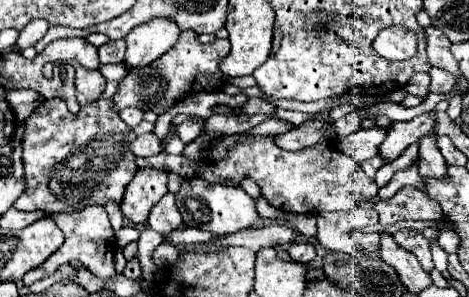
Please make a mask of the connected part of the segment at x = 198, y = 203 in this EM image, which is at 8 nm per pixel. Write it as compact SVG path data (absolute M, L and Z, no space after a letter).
M185 179L181 189L177 191L177 209L187 227L209 229L217 235L235 233L247 227L255 227L257 211L255 201L241 187L225 187L217 183L207 183L205 179Z

